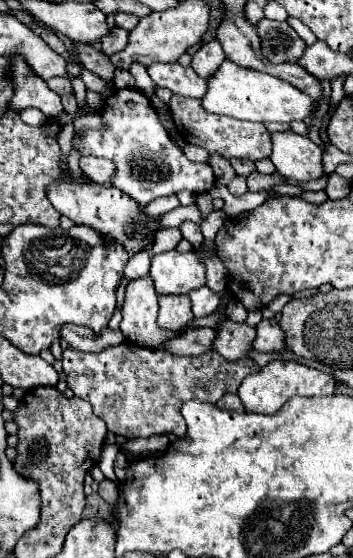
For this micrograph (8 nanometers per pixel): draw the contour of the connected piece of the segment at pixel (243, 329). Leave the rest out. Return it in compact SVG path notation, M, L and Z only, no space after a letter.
M224 318L222 324L216 328L212 350L224 356L226 360L236 360L240 356L246 356L254 336L256 330L246 322L234 322L230 318Z

